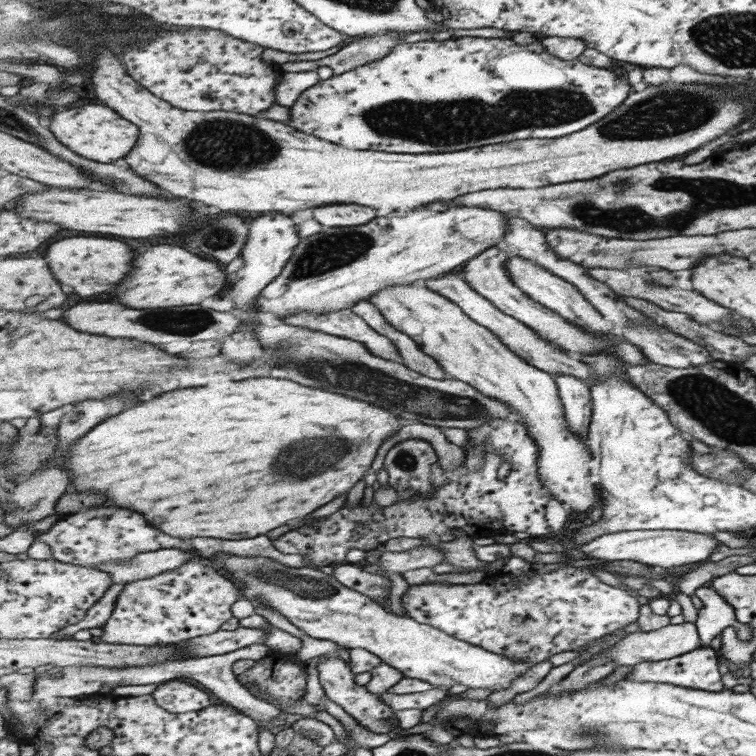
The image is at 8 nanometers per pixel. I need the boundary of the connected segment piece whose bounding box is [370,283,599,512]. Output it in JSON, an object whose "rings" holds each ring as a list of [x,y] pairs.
{"rings":[[[424,283],[391,285],[377,291],[370,301],[381,310],[391,325],[419,343],[421,350],[437,361],[447,373],[451,374],[452,378],[469,383],[481,393],[511,405],[511,409],[519,415],[520,421],[527,425],[529,435],[537,441],[537,445],[541,449],[539,477],[543,481],[543,491],[549,492],[547,495],[553,495],[555,499],[563,500],[567,508],[573,508],[573,512],[587,512],[589,508],[599,504],[599,492],[597,492],[597,488],[593,484],[593,476],[591,476],[593,450],[587,441],[569,428],[556,376],[525,362],[513,350],[505,346],[505,343],[501,342],[501,338],[497,334],[493,334],[492,330],[475,322],[468,314],[465,314],[465,311],[456,302],[431,290]]]}

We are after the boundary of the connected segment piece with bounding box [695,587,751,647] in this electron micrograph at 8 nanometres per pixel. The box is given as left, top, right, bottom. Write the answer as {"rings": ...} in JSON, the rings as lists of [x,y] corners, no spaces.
{"rings":[[[699,588],[695,596],[701,600],[696,626],[699,631],[699,646],[706,647],[711,639],[731,626],[738,640],[747,641],[751,637],[751,629],[735,620],[733,607],[712,588]]]}

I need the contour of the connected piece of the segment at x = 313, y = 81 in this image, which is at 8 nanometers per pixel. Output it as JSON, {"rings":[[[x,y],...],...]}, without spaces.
{"rings":[[[316,70],[312,72],[285,73],[278,83],[278,105],[292,108],[302,94],[321,82]]]}

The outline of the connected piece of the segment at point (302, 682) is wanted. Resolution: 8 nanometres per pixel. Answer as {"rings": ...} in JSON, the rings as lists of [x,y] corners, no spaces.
{"rings":[[[273,650],[265,658],[255,661],[255,666],[251,670],[239,674],[236,678],[241,682],[242,686],[246,686],[247,690],[254,692],[257,698],[269,701],[273,705],[279,706],[281,710],[285,710],[287,705],[291,705],[295,701],[304,699],[307,681],[309,681],[304,662],[277,650]]]}

